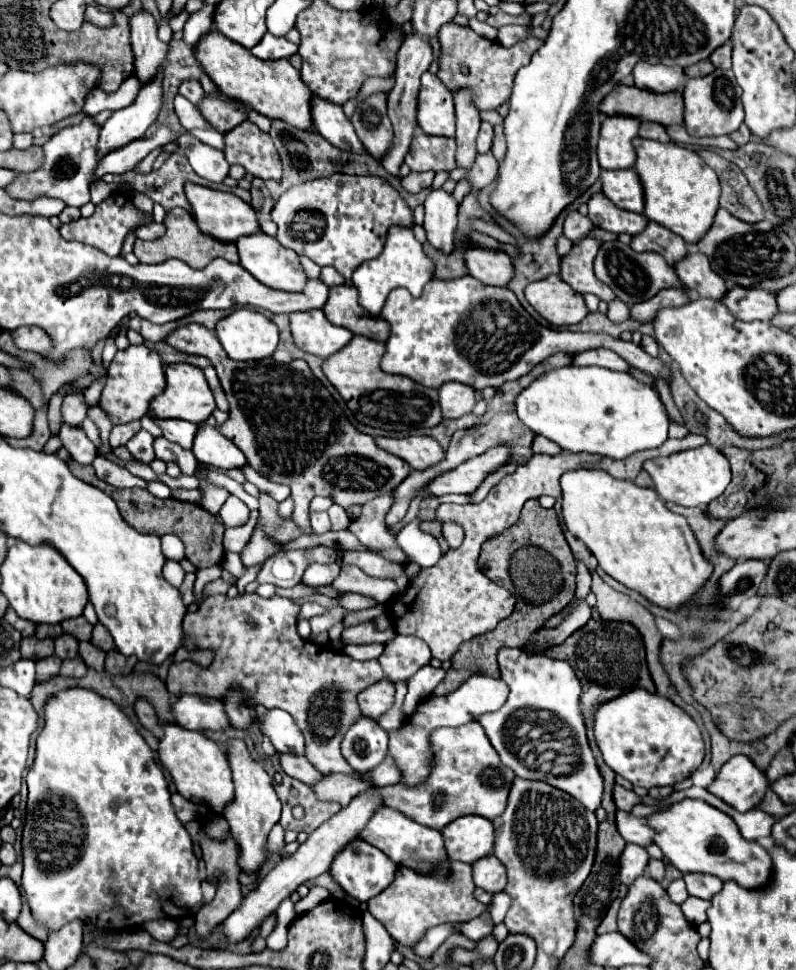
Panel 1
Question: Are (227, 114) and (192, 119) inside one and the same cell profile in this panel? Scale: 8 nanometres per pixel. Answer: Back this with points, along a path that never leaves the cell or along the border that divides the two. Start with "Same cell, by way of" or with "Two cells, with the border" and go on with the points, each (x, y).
Two cells, with the border (198, 106), (202, 115), (217, 131)

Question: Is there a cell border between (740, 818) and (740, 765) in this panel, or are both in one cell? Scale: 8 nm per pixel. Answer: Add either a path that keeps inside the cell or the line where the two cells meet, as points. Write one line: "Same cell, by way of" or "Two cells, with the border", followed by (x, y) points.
Two cells, with the border (708, 788), (710, 793), (720, 797), (722, 801), (729, 803), (734, 809), (742, 813), (762, 807)

